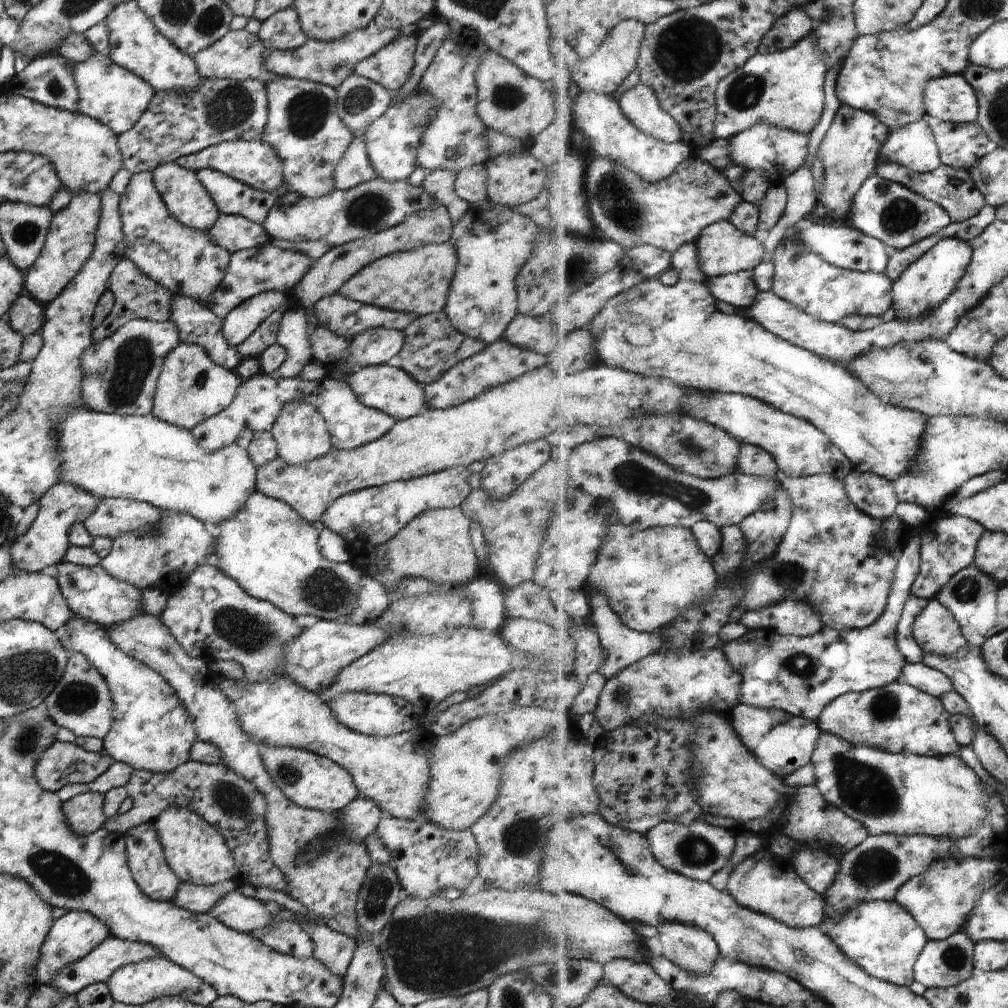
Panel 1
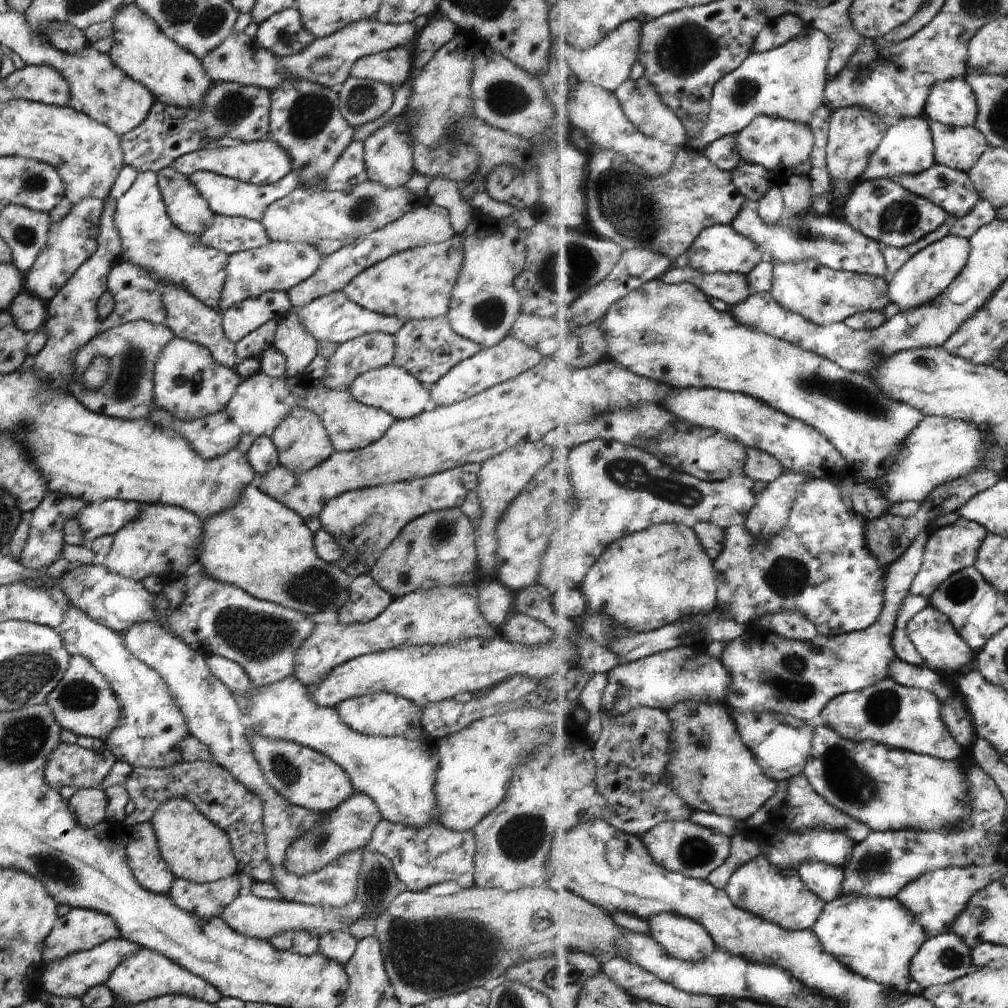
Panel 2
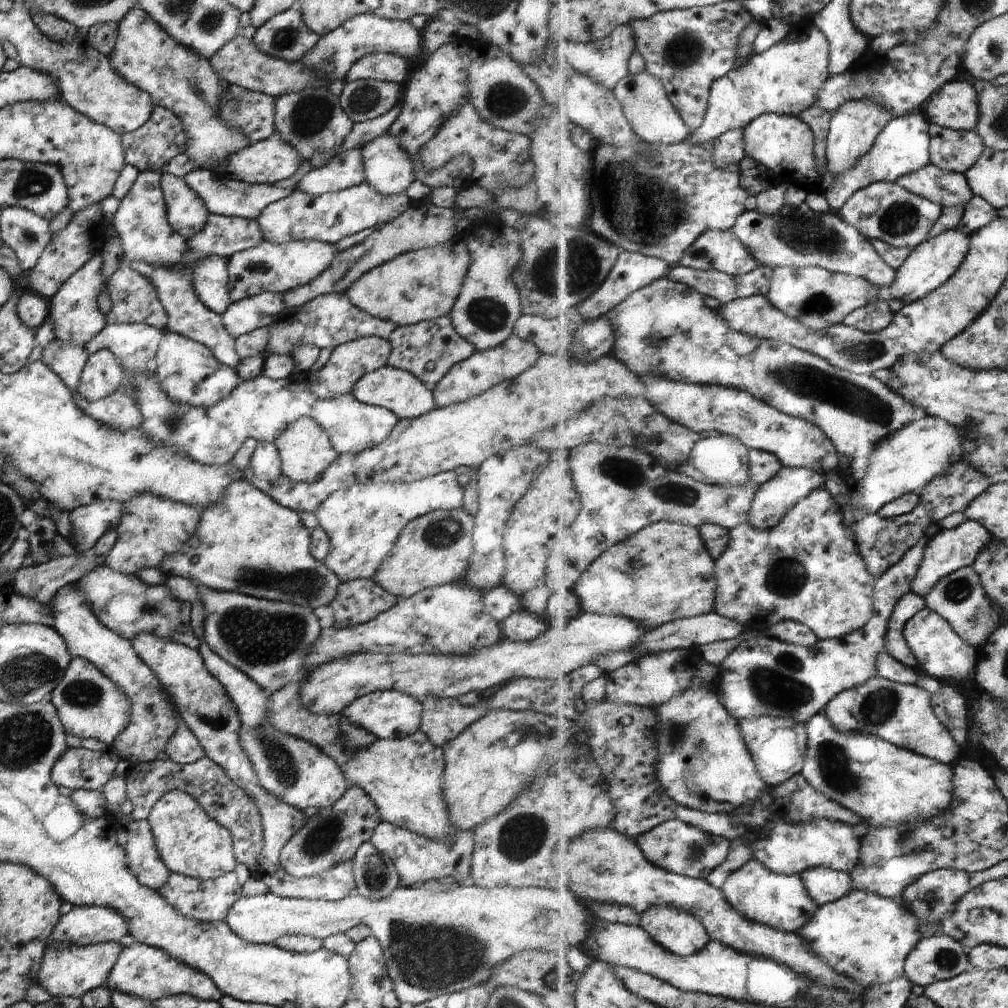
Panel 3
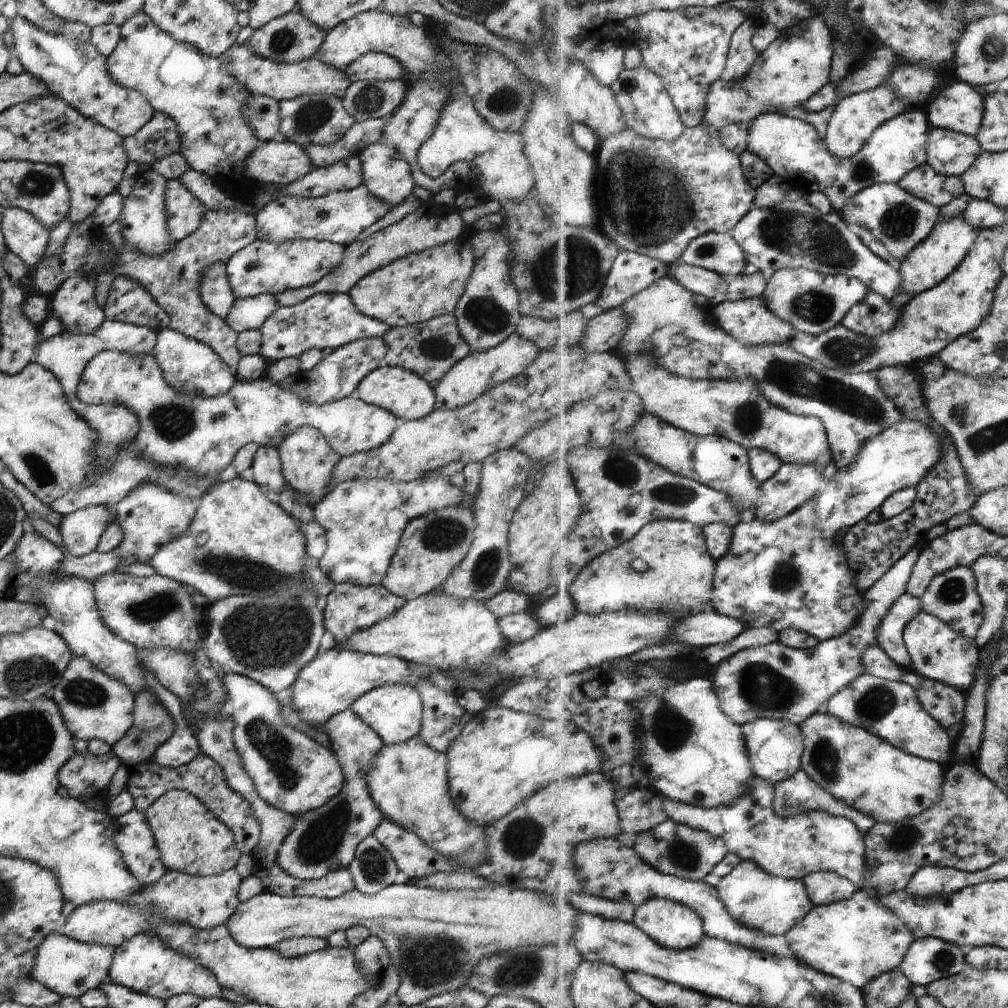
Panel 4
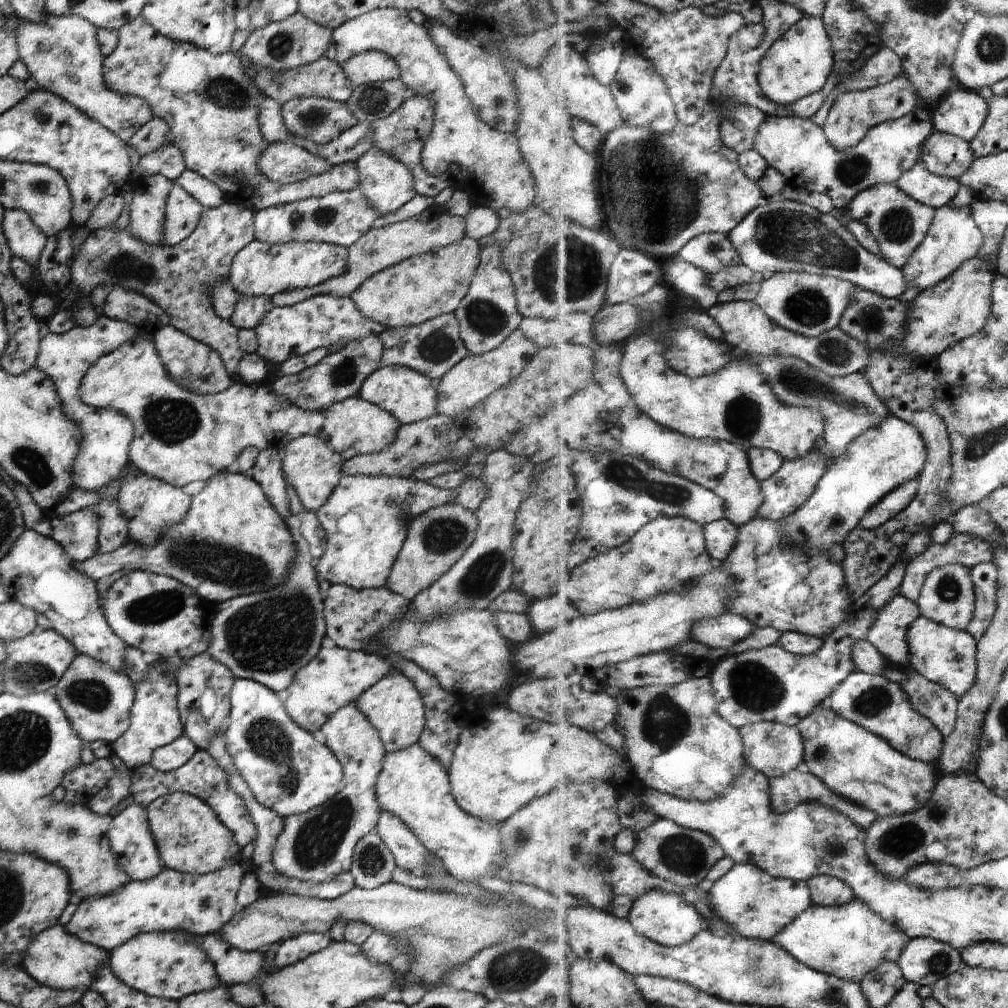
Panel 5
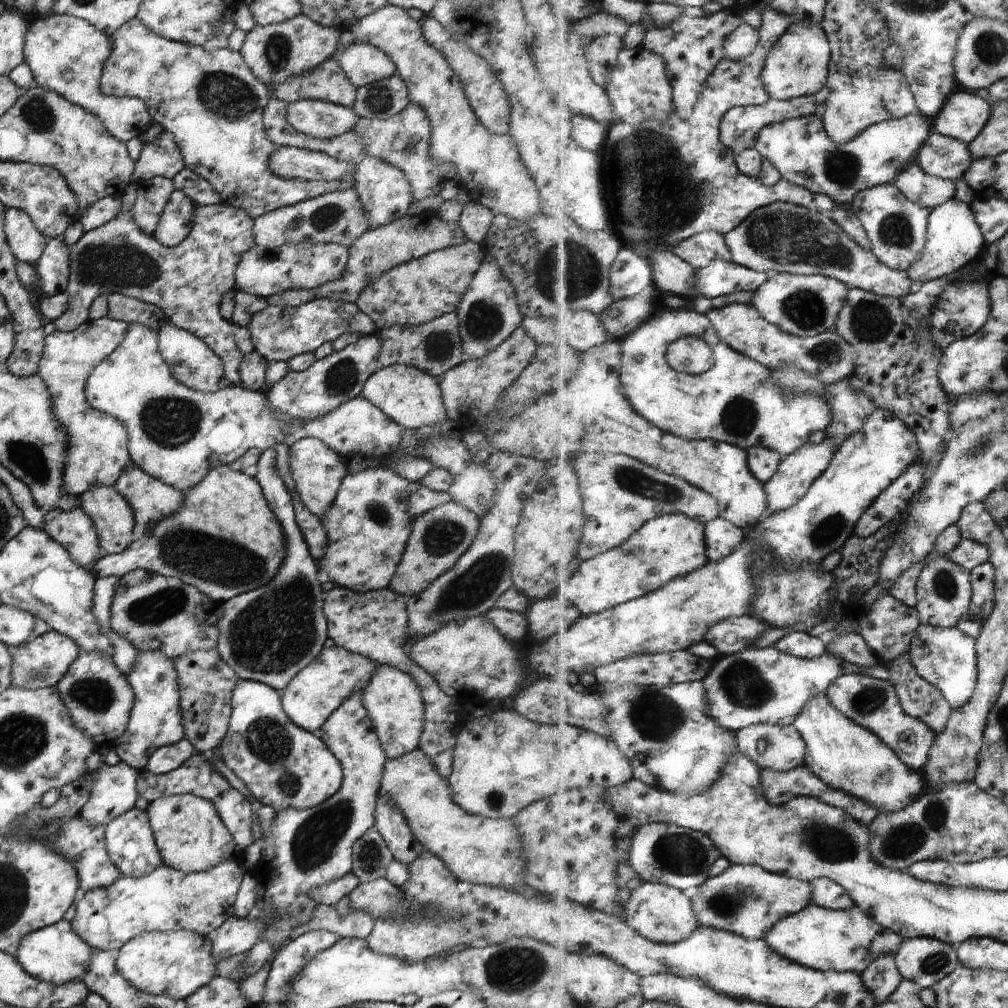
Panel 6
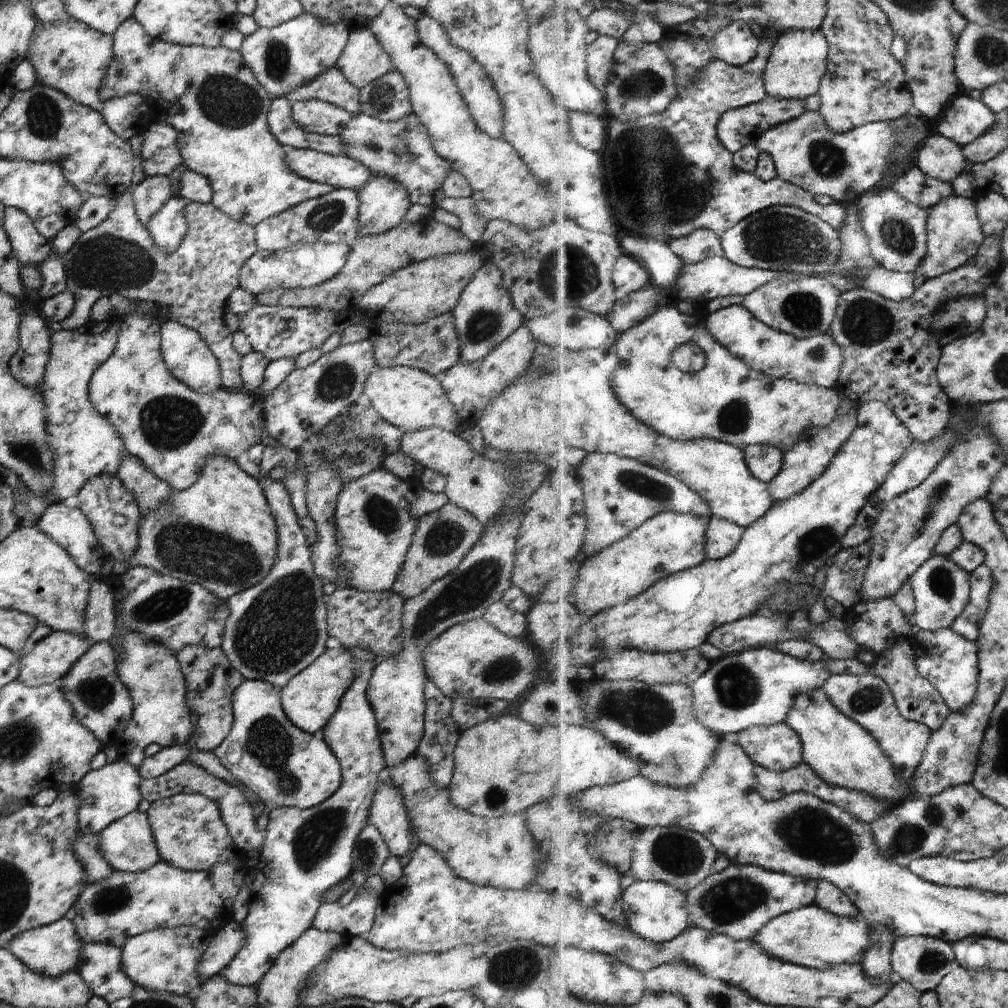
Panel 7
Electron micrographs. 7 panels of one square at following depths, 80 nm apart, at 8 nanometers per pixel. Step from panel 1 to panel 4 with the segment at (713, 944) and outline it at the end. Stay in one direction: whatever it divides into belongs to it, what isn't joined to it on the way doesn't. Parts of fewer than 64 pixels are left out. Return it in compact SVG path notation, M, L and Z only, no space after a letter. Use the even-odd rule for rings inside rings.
M663 897L652 898L637 908L633 921L645 934L648 934L660 945L675 950L696 947L707 935L703 919L692 908Z

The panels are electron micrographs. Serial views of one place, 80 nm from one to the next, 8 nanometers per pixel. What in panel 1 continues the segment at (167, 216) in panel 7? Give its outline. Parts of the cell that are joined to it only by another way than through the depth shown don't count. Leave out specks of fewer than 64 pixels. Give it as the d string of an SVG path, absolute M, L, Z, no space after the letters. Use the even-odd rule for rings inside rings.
M170 162L156 166L150 173L155 190L159 193L167 212L177 222L200 231L208 231L213 226L219 212L194 172Z

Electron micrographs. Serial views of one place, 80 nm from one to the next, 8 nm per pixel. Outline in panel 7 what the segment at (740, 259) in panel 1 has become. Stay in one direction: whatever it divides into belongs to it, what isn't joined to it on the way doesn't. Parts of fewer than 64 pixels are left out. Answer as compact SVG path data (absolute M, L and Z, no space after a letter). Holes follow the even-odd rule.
M707 228L693 230L689 236L675 238L668 245L686 264L695 264L709 257L725 257L720 236Z

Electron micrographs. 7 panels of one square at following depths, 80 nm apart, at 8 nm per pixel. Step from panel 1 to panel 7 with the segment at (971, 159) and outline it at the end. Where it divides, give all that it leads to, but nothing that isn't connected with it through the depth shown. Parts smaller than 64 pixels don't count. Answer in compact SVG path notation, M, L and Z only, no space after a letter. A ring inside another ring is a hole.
M941 134L929 135L916 151L915 158L924 174L951 184L971 166L963 147Z

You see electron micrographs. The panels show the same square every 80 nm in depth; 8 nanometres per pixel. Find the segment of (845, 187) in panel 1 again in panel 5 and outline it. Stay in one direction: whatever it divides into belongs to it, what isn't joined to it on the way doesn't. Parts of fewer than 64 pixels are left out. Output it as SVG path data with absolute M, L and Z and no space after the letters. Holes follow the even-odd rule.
M903 74L884 85L842 94L832 106L823 128L833 148L847 151L851 147L856 147L878 124L897 120L917 110L915 104L917 104L917 94L911 82Z

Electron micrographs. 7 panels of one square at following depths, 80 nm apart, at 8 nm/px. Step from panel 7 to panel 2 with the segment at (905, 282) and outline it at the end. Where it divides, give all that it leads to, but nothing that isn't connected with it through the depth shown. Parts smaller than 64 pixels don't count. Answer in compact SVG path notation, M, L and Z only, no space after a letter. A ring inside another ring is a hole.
M745 207L732 222L737 232L753 239L762 253L771 256L771 262L787 263L789 261L817 261L819 266L851 271L864 275L873 275L888 281L888 264L884 257L882 243L873 240L853 228L847 221L839 222L826 214L817 214L813 210L804 215L786 213L785 218L776 225L769 225L761 218L758 210Z

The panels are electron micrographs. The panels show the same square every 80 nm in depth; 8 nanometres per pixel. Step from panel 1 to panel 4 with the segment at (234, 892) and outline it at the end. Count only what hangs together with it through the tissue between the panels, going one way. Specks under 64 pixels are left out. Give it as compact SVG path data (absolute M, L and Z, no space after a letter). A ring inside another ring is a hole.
M395 882L372 895L361 894L353 888L331 900L319 897L279 896L263 890L247 900L239 901L235 912L229 916L224 925L231 938L245 948L271 947L275 942L289 937L326 939L335 931L343 932L352 926L365 927L371 935L381 940L387 949L389 962L399 977L396 994L400 1004L413 1006L429 997L465 986L475 964L485 956L525 945L540 947L571 945L580 912L567 899L560 901L558 896L509 885L439 890L417 888L415 885Z

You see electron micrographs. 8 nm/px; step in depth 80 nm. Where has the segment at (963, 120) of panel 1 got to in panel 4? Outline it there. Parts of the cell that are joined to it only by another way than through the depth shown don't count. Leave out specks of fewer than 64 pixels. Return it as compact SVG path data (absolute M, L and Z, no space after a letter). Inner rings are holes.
M959 80L940 89L926 106L935 127L977 136L984 123L985 101L982 91Z

